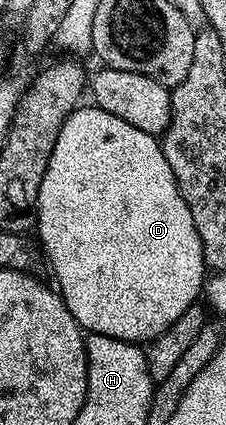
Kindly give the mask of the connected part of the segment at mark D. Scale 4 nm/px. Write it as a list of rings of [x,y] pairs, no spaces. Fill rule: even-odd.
[[[94,104],[80,105],[63,122],[61,132],[57,136],[57,144],[53,144],[53,156],[49,156],[49,168],[41,180],[39,193],[39,213],[37,215],[37,242],[45,255],[45,262],[51,265],[55,273],[54,285],[63,297],[63,303],[83,327],[87,334],[113,336],[117,340],[136,344],[150,343],[151,339],[161,336],[185,308],[196,305],[204,293],[205,267],[203,265],[203,249],[201,236],[197,236],[197,228],[193,224],[193,216],[189,213],[189,204],[181,196],[177,188],[177,180],[173,176],[173,168],[169,168],[169,160],[165,160],[165,152],[160,139],[149,132],[141,132],[141,128],[133,128],[133,124],[125,124],[121,116],[113,116]]]

